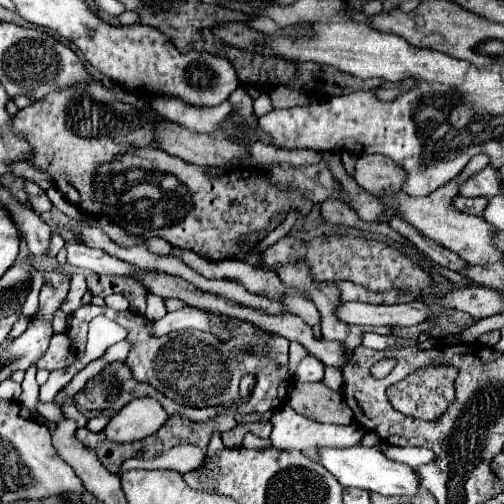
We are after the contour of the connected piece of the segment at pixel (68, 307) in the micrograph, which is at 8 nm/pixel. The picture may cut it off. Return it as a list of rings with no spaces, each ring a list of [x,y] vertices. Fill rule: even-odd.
[[[74,274],[71,279],[69,293],[67,293],[67,299],[61,303],[61,311],[65,311],[67,315],[71,315],[75,309],[83,307],[83,296],[86,291],[87,283],[85,276]]]

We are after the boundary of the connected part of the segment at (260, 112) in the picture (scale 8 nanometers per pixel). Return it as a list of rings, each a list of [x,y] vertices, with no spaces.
[[[261,94],[254,100],[254,111],[257,117],[261,117],[273,110],[271,99],[268,94]]]

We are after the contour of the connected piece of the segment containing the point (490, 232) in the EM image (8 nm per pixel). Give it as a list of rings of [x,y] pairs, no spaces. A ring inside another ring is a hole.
[[[475,155],[467,167],[449,183],[445,183],[443,187],[439,187],[437,191],[433,191],[427,197],[409,197],[405,193],[401,195],[385,195],[381,197],[381,201],[387,207],[397,207],[397,213],[409,221],[413,227],[417,227],[423,235],[427,235],[429,239],[437,241],[439,245],[451,249],[453,253],[461,255],[465,261],[469,261],[471,265],[487,265],[487,263],[497,263],[503,259],[503,253],[495,247],[495,235],[499,233],[495,227],[491,227],[491,223],[487,223],[483,217],[477,215],[467,215],[459,209],[455,209],[453,199],[459,195],[459,187],[461,183],[465,183],[467,179],[471,179],[475,173],[479,173],[483,167],[489,165],[489,157],[487,155]]]

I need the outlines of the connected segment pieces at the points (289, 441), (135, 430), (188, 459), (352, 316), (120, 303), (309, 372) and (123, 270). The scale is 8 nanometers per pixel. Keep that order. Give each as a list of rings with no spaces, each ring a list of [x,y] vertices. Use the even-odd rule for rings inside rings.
[[[283,405],[279,409],[275,409],[271,413],[271,423],[273,423],[273,433],[271,433],[271,441],[273,447],[277,449],[285,449],[285,451],[317,451],[319,447],[335,447],[335,449],[343,449],[343,447],[355,447],[361,443],[363,431],[359,425],[323,425],[323,423],[315,423],[307,417],[297,415],[289,405]]]
[[[133,399],[107,423],[103,433],[109,441],[129,443],[153,435],[167,421],[167,417],[169,415],[155,399]]]
[[[179,445],[173,447],[169,451],[165,451],[163,455],[155,457],[155,459],[127,459],[121,467],[117,475],[123,475],[129,469],[173,469],[177,473],[187,473],[193,471],[197,467],[201,467],[205,457],[205,451],[201,447],[193,447],[193,445]]]
[[[417,299],[403,305],[371,305],[361,301],[347,301],[337,307],[337,319],[349,325],[385,325],[411,327],[431,315],[429,307]]]
[[[114,293],[104,298],[108,307],[116,311],[125,311],[129,309],[129,301],[121,294]]]
[[[307,355],[299,367],[297,367],[297,373],[295,373],[295,379],[301,381],[301,383],[317,383],[323,379],[323,363],[319,359],[315,359],[313,355]]]
[[[81,243],[67,245],[67,263],[77,269],[89,269],[95,273],[111,273],[111,275],[131,275],[135,271],[133,265],[127,265],[121,259],[115,259],[101,249],[93,249]]]

